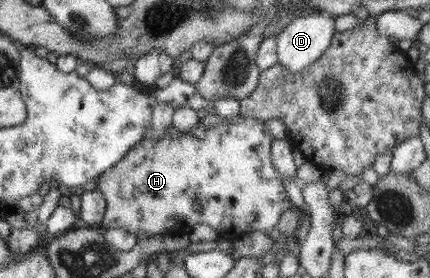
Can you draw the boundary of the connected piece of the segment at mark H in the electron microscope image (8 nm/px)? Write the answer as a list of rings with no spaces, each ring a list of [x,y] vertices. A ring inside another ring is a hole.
[[[242,116],[230,120],[199,119],[188,133],[179,134],[171,127],[159,142],[143,139],[125,153],[121,161],[98,176],[97,189],[106,200],[106,213],[96,228],[104,235],[111,228],[125,229],[138,239],[173,231],[185,237],[197,223],[211,226],[219,237],[230,241],[252,231],[270,232],[279,223],[283,212],[294,209],[272,163],[270,148],[273,141],[267,123]],[[195,198],[201,202],[201,212],[193,206]]]

